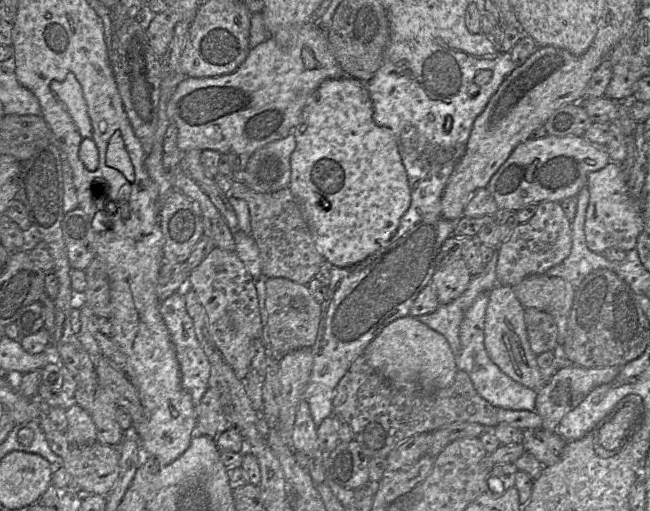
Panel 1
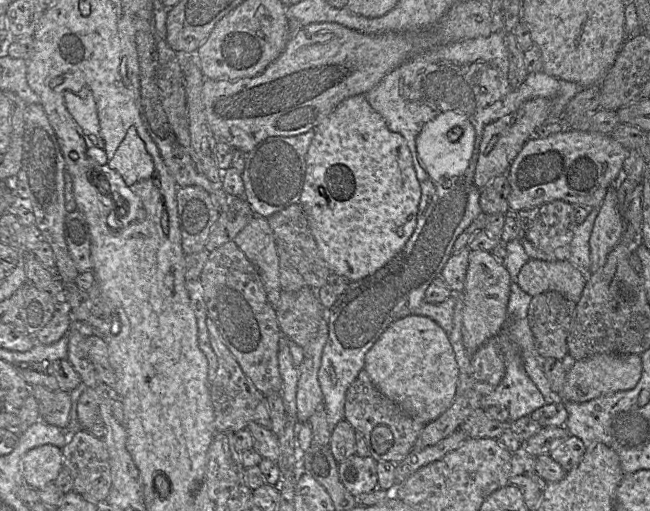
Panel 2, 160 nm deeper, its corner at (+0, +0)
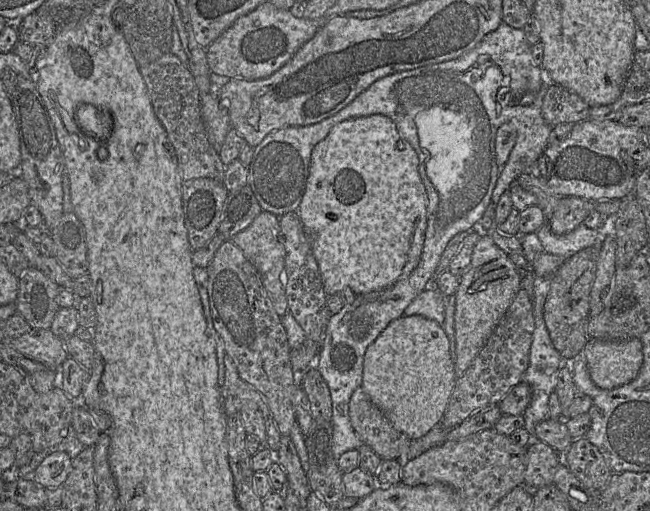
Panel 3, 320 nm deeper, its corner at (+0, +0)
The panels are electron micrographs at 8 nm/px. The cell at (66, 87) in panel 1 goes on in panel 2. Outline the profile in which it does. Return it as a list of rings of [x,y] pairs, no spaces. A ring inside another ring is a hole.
[[[87,87],[79,92],[65,91],[65,106],[75,122],[80,126],[90,141],[104,149],[104,142],[100,136],[99,118],[95,99]]]

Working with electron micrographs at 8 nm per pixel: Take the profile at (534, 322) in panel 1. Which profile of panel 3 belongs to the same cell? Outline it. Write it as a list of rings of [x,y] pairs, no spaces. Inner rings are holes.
[[[600,245],[585,248],[566,259],[551,276],[543,316],[553,346],[565,360],[573,360],[582,354],[588,341],[590,291],[595,279],[599,255]]]

